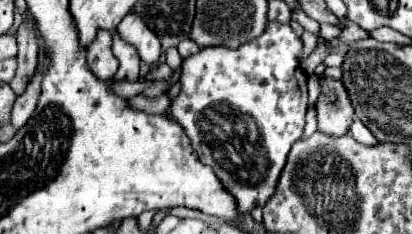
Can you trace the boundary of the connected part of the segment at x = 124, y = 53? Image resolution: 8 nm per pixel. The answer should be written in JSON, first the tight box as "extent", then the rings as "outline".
{"extent":[113,33,139,81],"outline":[[[119,33],[113,35],[113,55],[119,59],[119,71],[113,81],[139,81],[139,57],[135,57],[135,49],[131,49],[131,45],[123,45]]]}

